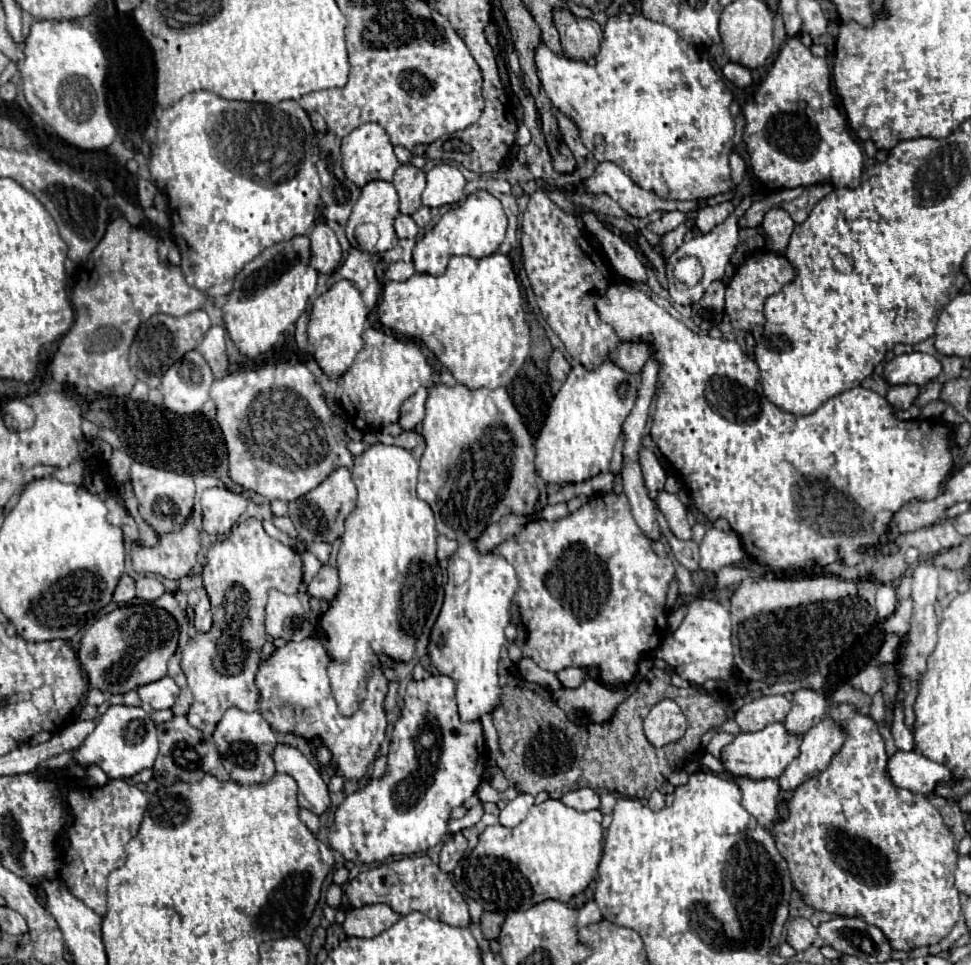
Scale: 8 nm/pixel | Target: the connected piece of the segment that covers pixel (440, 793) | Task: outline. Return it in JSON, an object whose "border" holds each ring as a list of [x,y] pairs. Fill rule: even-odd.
{"border":[[[430,675],[422,681],[410,681],[404,695],[402,717],[394,725],[384,777],[372,779],[362,791],[352,793],[338,807],[330,827],[330,845],[352,863],[376,863],[396,855],[426,853],[446,835],[450,811],[472,797],[482,783],[482,773],[490,751],[484,743],[480,721],[462,723],[454,701],[454,681],[446,675]]]}

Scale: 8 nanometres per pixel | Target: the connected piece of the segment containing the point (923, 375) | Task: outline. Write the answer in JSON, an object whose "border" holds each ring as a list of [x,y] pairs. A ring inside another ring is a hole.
{"border":[[[910,353],[894,357],[884,367],[884,377],[890,385],[926,385],[942,371],[942,363],[928,353]]]}

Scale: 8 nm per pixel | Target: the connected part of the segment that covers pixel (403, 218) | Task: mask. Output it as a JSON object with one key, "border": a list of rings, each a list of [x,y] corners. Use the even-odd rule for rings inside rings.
{"border":[[[398,215],[396,217],[396,223],[394,223],[394,229],[398,233],[400,239],[414,239],[418,235],[418,225],[414,223],[414,219],[410,215]]]}

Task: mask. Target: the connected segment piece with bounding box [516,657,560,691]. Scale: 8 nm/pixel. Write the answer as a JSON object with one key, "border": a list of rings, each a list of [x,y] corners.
{"border":[[[528,657],[520,659],[516,667],[518,667],[520,675],[522,675],[526,681],[530,681],[530,683],[544,685],[544,687],[550,689],[550,691],[556,691],[556,689],[560,687],[560,683],[558,683],[558,679],[556,679],[554,673],[550,673],[550,671],[546,671],[546,669],[542,669],[542,667],[538,667],[538,665],[536,665],[532,659],[528,659]]]}

